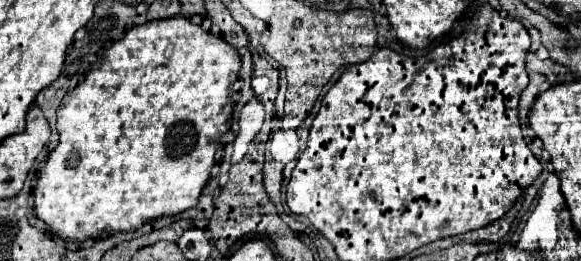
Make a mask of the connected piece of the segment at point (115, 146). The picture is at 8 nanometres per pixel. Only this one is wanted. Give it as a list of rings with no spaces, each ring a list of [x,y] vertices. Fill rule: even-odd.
[[[185,17],[147,21],[145,25],[129,29],[119,45],[113,45],[111,49],[105,51],[105,57],[85,76],[85,81],[79,83],[63,97],[63,103],[57,109],[59,145],[55,147],[55,151],[49,153],[45,167],[41,169],[37,185],[33,189],[35,213],[47,225],[47,231],[51,235],[59,235],[63,241],[83,243],[85,239],[99,239],[117,231],[133,231],[155,219],[173,217],[189,207],[195,207],[199,201],[201,189],[209,181],[211,167],[215,165],[215,151],[221,147],[221,135],[229,131],[229,119],[231,119],[233,107],[225,107],[225,105],[229,101],[229,85],[235,83],[239,77],[237,75],[239,67],[241,67],[239,53],[227,41],[223,41],[223,37],[215,37],[209,31],[203,31],[201,25],[195,25]]]

